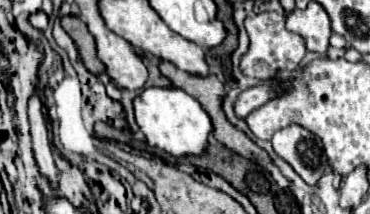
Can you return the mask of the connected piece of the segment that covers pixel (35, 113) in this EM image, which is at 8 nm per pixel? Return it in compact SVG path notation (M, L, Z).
M36 92L28 100L28 118L30 118L30 134L32 134L34 156L36 156L38 168L42 172L42 176L48 178L50 186L56 188L58 186L56 184L58 182L58 170L56 170L54 158L52 158L52 144L50 144L46 120L42 114L42 100Z

